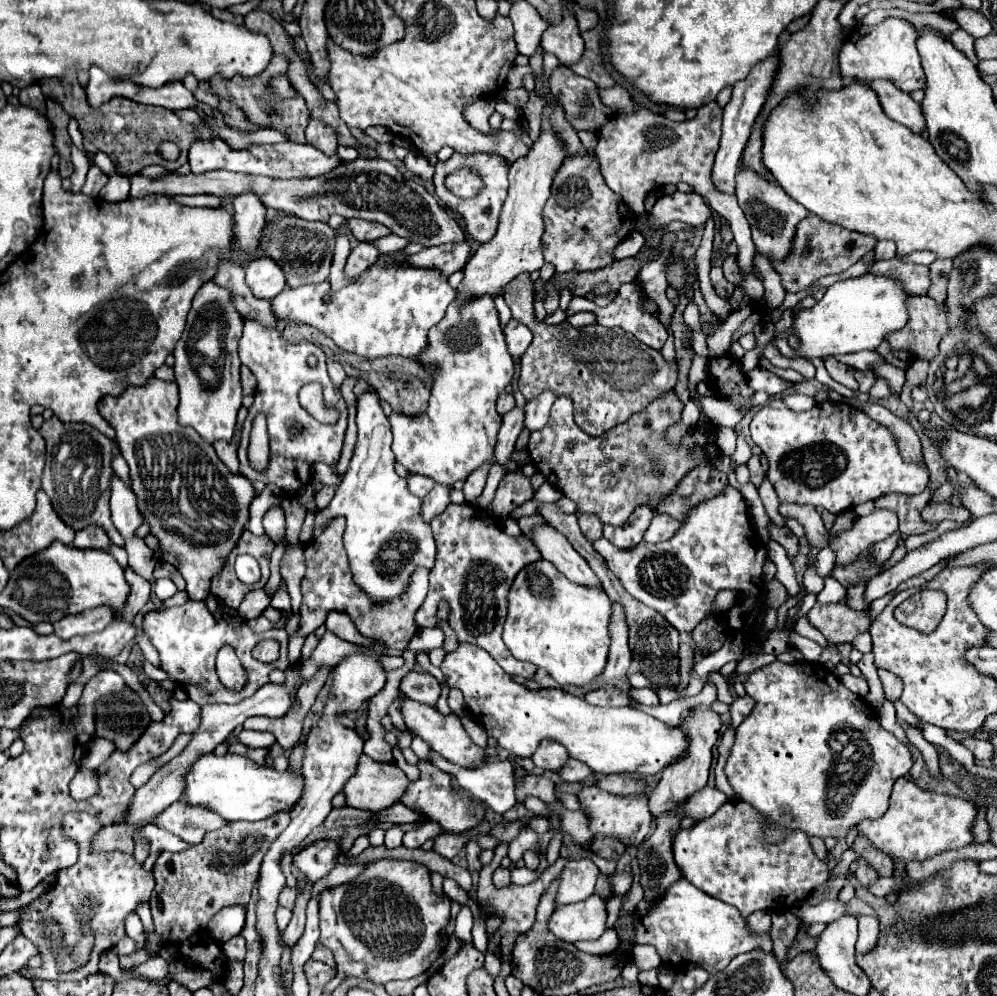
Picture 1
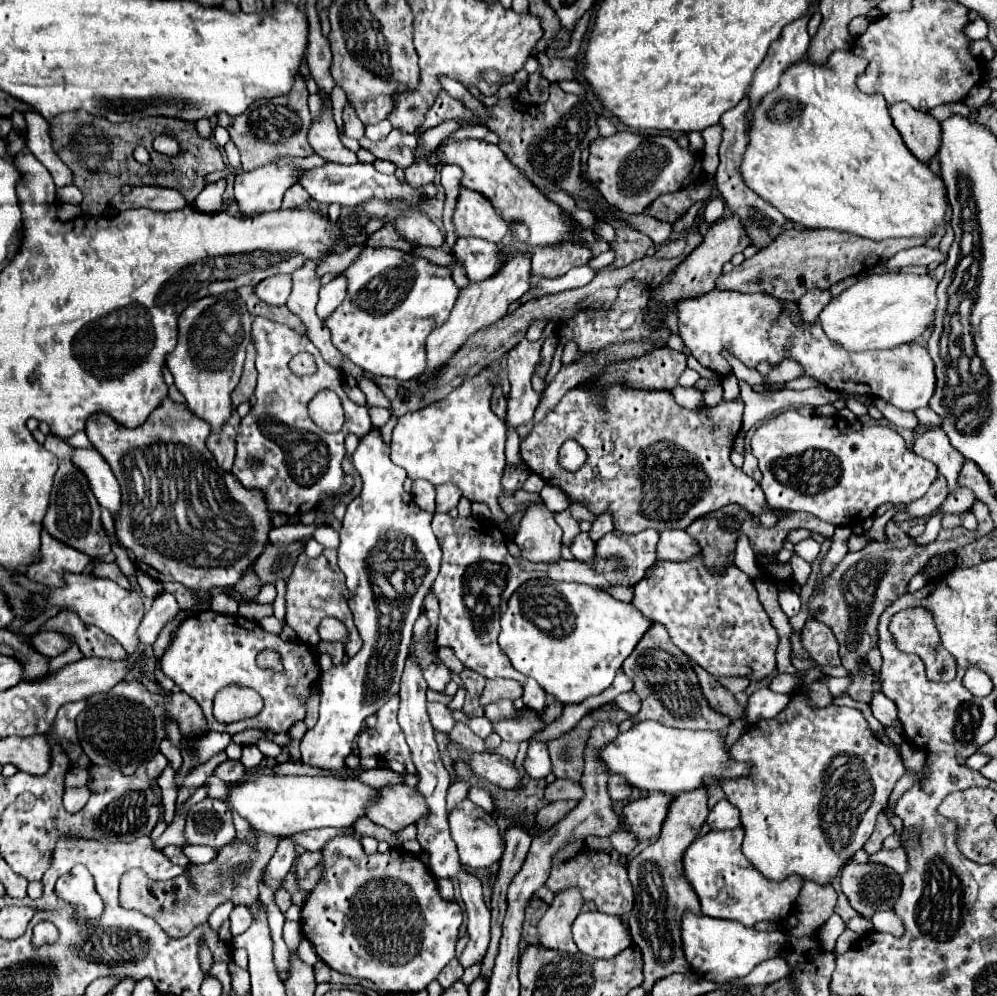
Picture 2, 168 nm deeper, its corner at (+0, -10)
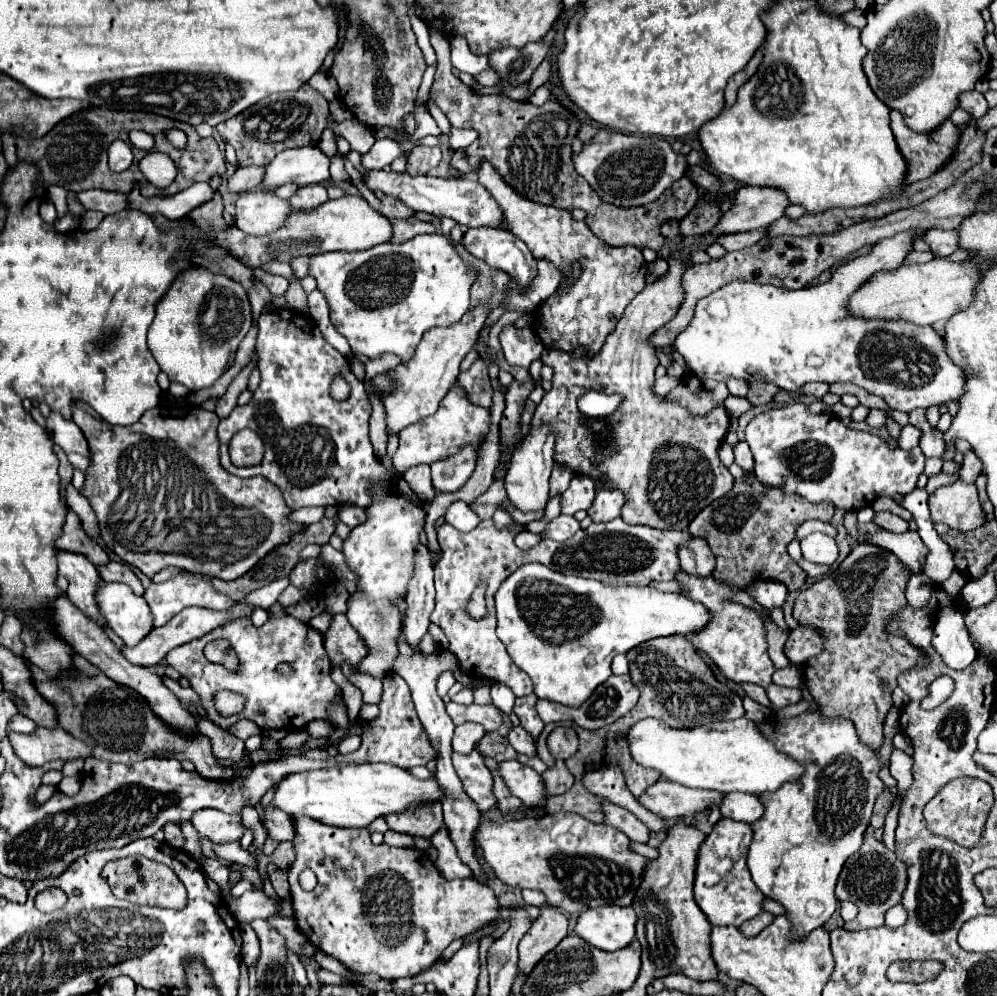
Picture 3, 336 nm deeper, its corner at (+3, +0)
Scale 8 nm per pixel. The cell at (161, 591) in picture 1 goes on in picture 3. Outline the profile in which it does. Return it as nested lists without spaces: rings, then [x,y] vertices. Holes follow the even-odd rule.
[[[181,572],[173,578],[169,578],[167,582],[161,584],[151,584],[145,592],[145,600],[153,612],[155,618],[155,626],[163,626],[167,624],[175,614],[179,614],[183,608],[187,606],[201,606],[201,608],[211,608],[211,610],[227,610],[231,608],[235,602],[229,600],[229,596],[217,592],[211,584],[209,576],[199,576],[199,574],[189,574],[189,572]]]

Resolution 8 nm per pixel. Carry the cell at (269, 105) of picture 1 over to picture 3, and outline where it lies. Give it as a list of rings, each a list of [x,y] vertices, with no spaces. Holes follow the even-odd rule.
[[[305,84],[297,92],[283,92],[271,94],[259,104],[247,108],[245,112],[229,118],[217,126],[221,138],[237,150],[239,166],[265,166],[277,152],[285,148],[299,148],[299,146],[317,146],[321,140],[323,130],[329,126],[329,102]]]

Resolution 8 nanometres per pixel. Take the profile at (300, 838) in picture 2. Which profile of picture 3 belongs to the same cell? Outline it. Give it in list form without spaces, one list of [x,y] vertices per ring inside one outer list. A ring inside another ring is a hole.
[[[265,810],[261,814],[261,822],[269,834],[269,838],[277,840],[277,842],[283,842],[283,840],[293,840],[295,836],[295,826],[291,822],[291,818],[281,812],[281,810]]]

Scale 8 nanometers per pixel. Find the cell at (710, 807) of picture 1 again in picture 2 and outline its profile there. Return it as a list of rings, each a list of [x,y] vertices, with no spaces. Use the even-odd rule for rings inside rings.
[[[720,800],[708,814],[706,818],[708,826],[714,830],[728,830],[728,828],[736,828],[740,826],[740,812],[728,802],[728,800]]]

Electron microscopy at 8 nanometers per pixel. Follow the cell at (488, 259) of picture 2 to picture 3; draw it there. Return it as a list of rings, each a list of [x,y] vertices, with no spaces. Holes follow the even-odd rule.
[[[471,228],[465,232],[463,246],[475,258],[481,258],[489,266],[513,276],[521,286],[529,284],[537,276],[537,260],[529,252],[527,244],[509,230]]]

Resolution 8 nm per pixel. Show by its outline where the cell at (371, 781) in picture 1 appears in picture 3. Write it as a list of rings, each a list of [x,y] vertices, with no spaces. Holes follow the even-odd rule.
[[[435,804],[431,808],[417,808],[417,810],[407,810],[403,814],[391,814],[385,816],[385,820],[389,828],[395,832],[431,838],[443,826],[443,812],[441,806]]]

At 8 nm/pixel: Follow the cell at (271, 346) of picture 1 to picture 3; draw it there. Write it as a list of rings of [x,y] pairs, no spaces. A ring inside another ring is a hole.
[[[281,308],[277,312],[267,312],[259,316],[259,336],[257,336],[257,354],[259,354],[259,370],[261,384],[253,392],[253,398],[245,406],[237,406],[225,420],[219,422],[219,440],[221,440],[221,466],[239,478],[265,476],[275,486],[281,488],[285,502],[291,510],[305,506],[339,506],[341,502],[353,502],[361,508],[369,504],[369,484],[373,480],[389,480],[389,470],[373,456],[373,448],[369,442],[369,416],[371,402],[367,398],[365,386],[349,368],[349,360],[339,354],[331,344],[325,342],[319,328],[311,322],[311,318],[299,318],[289,308]],[[335,374],[345,376],[351,384],[351,396],[345,402],[337,402],[329,396],[329,386]],[[249,428],[259,434],[265,444],[265,454],[261,466],[237,468],[231,464],[227,454],[227,444],[239,430]]]

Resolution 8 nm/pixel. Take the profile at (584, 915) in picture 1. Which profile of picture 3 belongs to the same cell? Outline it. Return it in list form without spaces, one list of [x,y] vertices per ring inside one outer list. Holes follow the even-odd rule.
[[[601,906],[599,910],[591,908],[589,912],[583,912],[577,920],[575,926],[575,934],[581,936],[585,942],[593,944],[599,950],[605,952],[615,952],[619,948],[625,948],[627,944],[633,942],[635,938],[635,922],[637,916],[633,912],[633,908],[621,908],[621,906]]]

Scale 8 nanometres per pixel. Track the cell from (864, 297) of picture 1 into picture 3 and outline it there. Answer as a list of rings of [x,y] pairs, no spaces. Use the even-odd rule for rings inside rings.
[[[935,258],[927,264],[903,264],[895,272],[879,272],[867,284],[863,284],[851,298],[849,308],[855,316],[879,318],[879,320],[911,320],[913,324],[935,324],[949,320],[953,312],[969,308],[981,282],[979,262],[951,262],[947,258]]]

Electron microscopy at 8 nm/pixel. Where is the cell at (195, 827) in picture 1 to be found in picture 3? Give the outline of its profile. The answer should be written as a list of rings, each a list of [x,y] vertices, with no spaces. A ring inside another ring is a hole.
[[[211,808],[195,812],[191,818],[191,824],[201,836],[209,838],[215,844],[237,842],[245,834],[245,826],[240,815],[227,814]]]

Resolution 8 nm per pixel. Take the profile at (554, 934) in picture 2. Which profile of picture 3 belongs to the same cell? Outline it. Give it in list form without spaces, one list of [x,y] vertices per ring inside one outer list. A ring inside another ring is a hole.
[[[543,906],[539,918],[519,942],[517,974],[527,976],[529,970],[533,970],[537,962],[567,936],[567,930],[569,920],[565,918],[565,914],[559,908]]]

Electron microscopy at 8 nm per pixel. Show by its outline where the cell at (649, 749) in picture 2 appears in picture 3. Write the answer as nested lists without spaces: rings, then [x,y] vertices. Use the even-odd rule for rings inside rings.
[[[655,718],[639,720],[629,730],[629,750],[637,764],[659,770],[663,778],[691,786],[729,792],[763,794],[775,792],[781,784],[797,782],[803,776],[803,764],[775,750],[753,720],[739,718],[727,722],[713,722],[693,730],[673,730]]]

